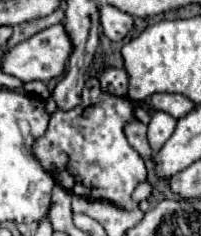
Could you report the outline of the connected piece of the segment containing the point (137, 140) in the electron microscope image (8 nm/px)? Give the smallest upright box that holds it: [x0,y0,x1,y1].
[125,121,155,159]

